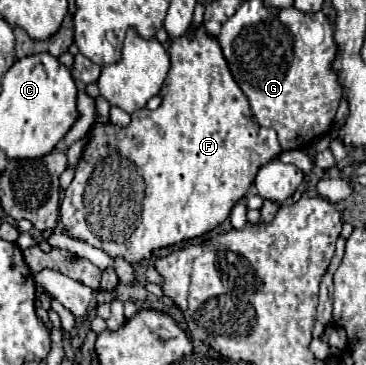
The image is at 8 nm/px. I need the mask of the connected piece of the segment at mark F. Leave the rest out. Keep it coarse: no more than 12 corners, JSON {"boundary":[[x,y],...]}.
{"boundary":[[217,38],[161,106],[93,124],[59,206],[141,264],[211,232],[281,154]]}

